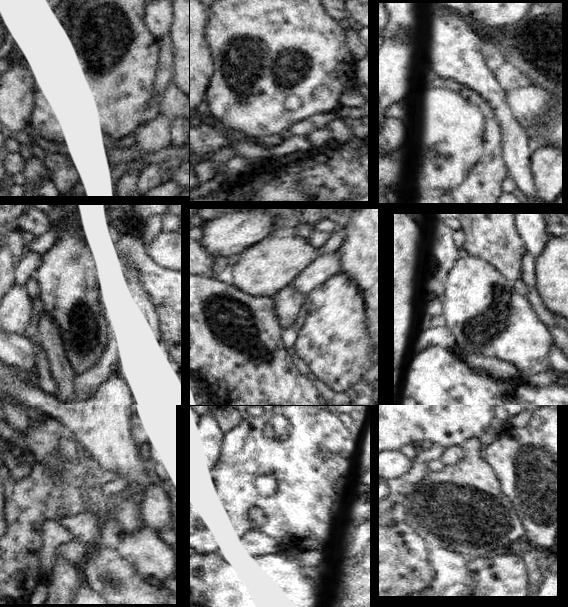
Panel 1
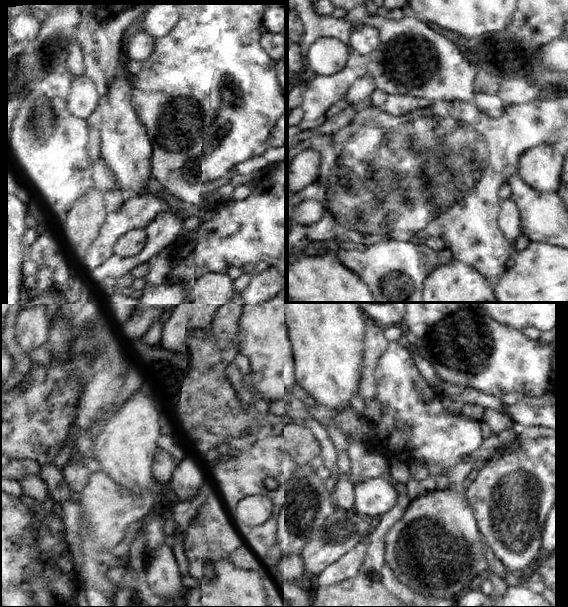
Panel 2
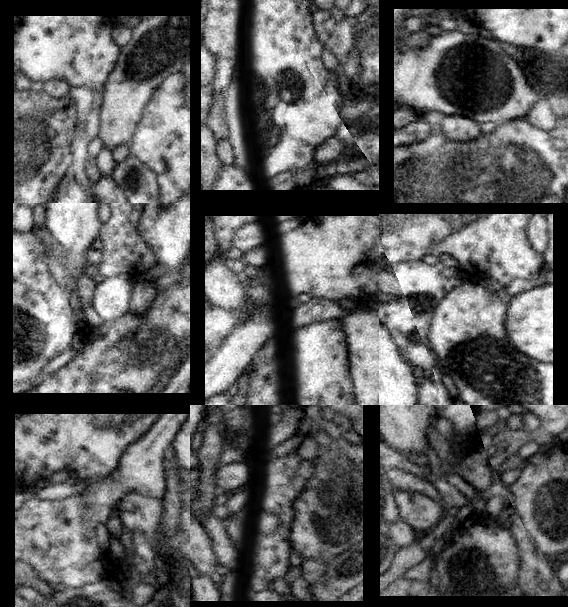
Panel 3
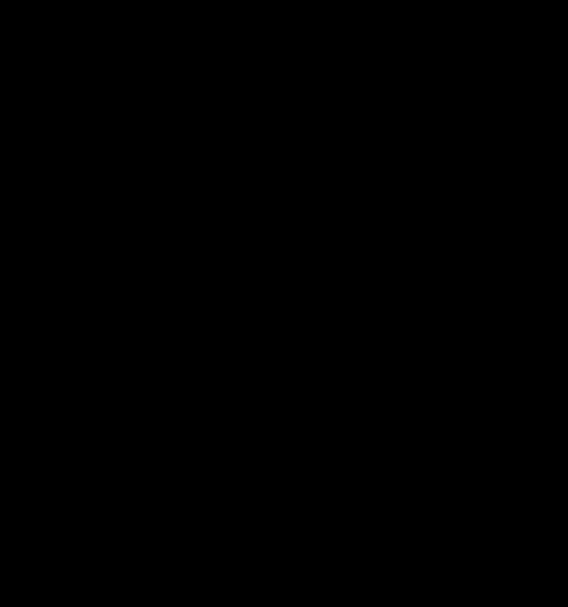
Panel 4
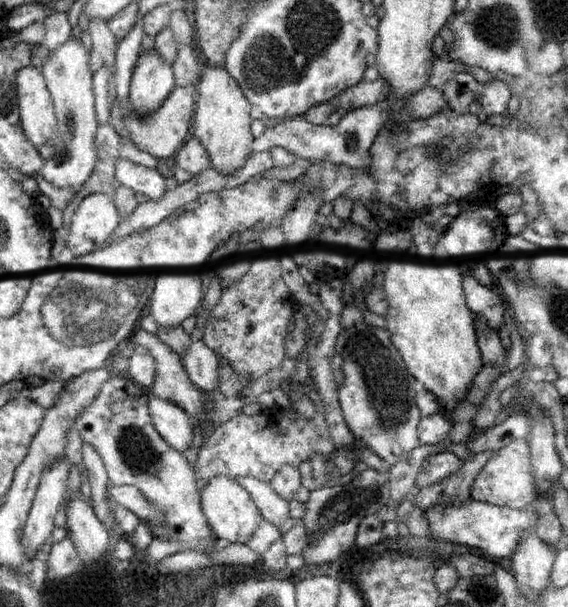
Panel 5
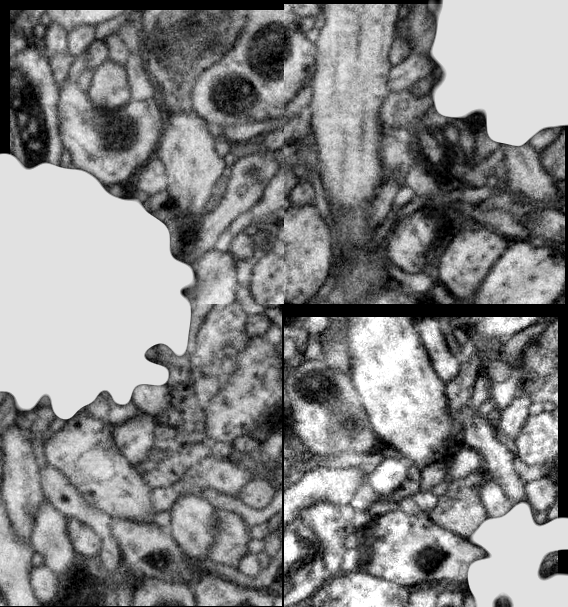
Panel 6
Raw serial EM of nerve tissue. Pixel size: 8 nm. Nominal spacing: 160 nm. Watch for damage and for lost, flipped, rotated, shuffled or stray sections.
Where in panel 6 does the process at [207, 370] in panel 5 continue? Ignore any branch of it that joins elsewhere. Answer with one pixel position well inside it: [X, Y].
[151, 394]

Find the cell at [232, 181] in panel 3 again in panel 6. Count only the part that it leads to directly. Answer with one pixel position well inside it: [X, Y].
[109, 145]

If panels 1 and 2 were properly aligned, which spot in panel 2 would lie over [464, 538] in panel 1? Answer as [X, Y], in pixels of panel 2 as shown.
[433, 579]

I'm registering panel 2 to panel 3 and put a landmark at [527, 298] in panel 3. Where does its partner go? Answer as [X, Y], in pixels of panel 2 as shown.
[509, 271]

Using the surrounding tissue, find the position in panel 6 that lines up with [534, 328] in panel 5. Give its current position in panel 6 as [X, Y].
[490, 358]

